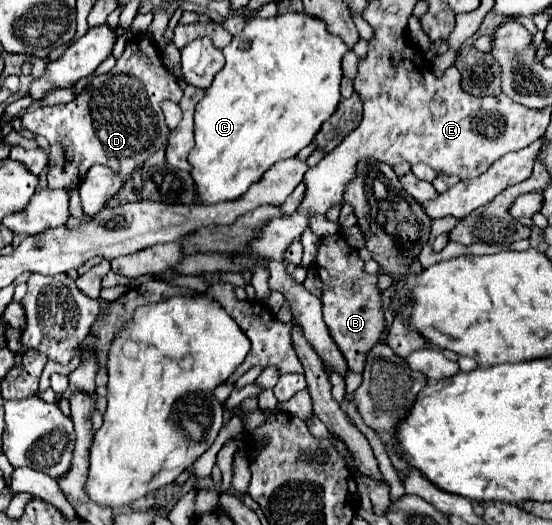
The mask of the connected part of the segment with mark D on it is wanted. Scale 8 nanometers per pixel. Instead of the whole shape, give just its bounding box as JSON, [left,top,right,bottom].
[22,36,181,220]

